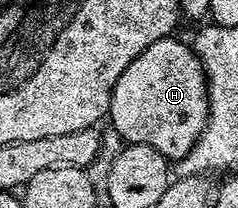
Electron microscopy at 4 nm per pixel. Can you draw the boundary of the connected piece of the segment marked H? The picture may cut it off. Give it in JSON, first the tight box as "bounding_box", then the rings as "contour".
{"bounding_box":[109,35,209,163],"contour":[[[172,35],[165,39],[157,39],[117,79],[111,96],[111,112],[109,114],[110,128],[119,134],[124,142],[132,145],[144,145],[153,147],[153,151],[161,151],[168,162],[177,163],[197,143],[200,135],[207,126],[207,114],[209,112],[209,86],[207,83],[207,70],[203,68],[203,62],[195,54],[194,48],[183,41],[178,41],[178,36]]]}

